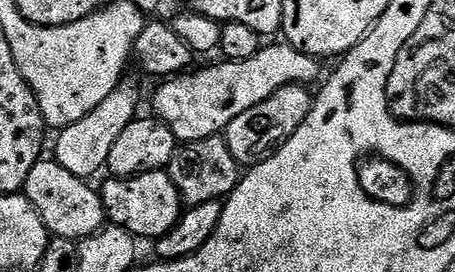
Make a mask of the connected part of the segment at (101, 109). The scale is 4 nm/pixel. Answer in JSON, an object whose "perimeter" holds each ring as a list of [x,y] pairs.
{"perimeter":[[[120,82],[117,88],[113,88],[113,92],[109,92],[109,96],[105,96],[105,100],[101,100],[101,104],[97,104],[93,112],[89,112],[89,116],[77,120],[77,124],[69,124],[54,135],[53,158],[61,164],[61,168],[73,172],[73,176],[91,180],[98,170],[102,171],[106,167],[113,140],[117,140],[117,136],[121,136],[121,132],[125,132],[128,124],[137,117],[135,109],[139,106],[139,90],[130,86],[129,82]]]}

